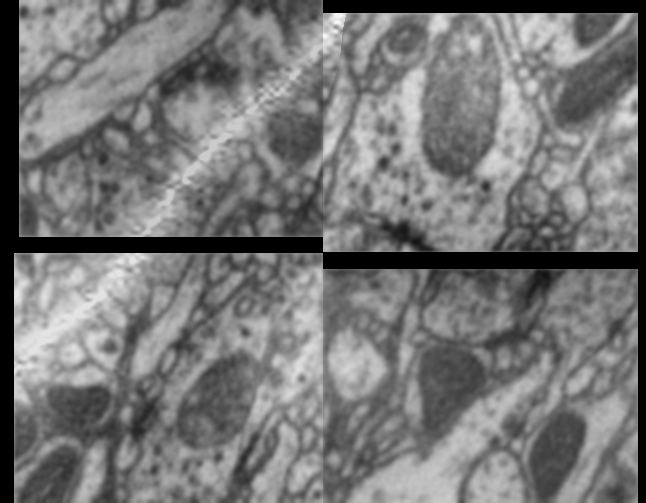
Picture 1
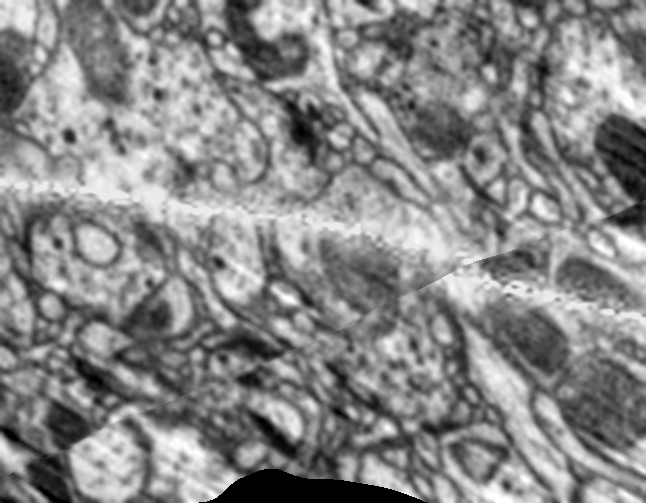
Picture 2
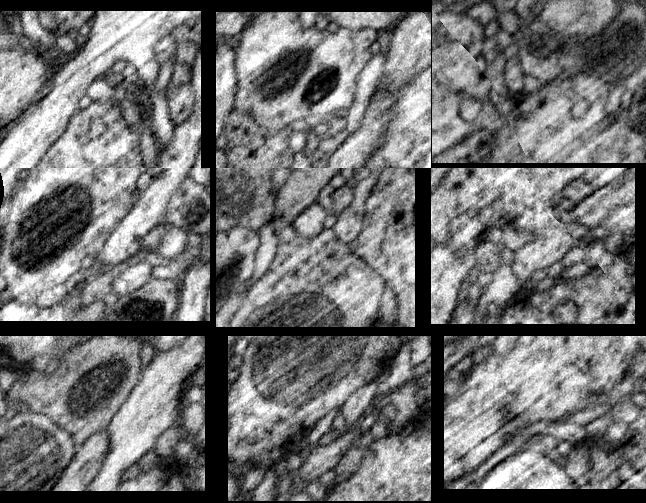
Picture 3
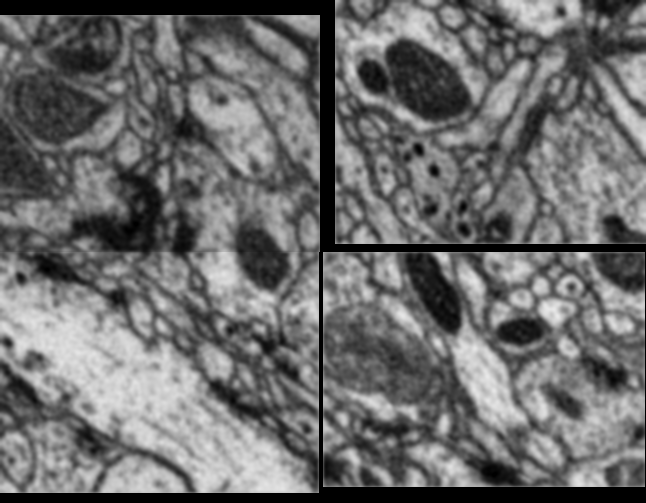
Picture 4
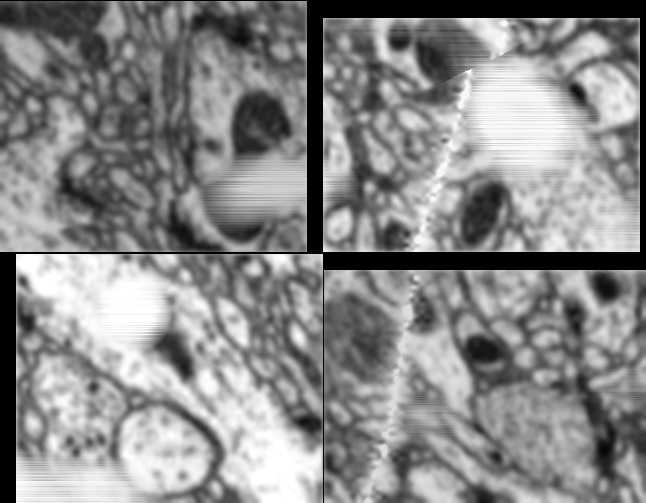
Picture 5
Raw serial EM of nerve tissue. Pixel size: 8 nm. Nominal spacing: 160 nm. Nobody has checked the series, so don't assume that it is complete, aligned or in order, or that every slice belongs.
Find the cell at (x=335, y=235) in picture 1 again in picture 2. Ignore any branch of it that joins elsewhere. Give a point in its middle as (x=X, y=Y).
(x=235, y=266)

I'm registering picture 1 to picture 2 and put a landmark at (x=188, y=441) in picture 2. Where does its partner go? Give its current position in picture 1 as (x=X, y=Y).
(x=396, y=488)

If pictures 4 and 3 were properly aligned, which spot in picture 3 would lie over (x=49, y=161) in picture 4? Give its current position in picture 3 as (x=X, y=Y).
(x=611, y=107)

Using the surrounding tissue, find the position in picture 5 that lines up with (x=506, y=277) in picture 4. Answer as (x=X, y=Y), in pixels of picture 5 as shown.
(x=486, y=297)

